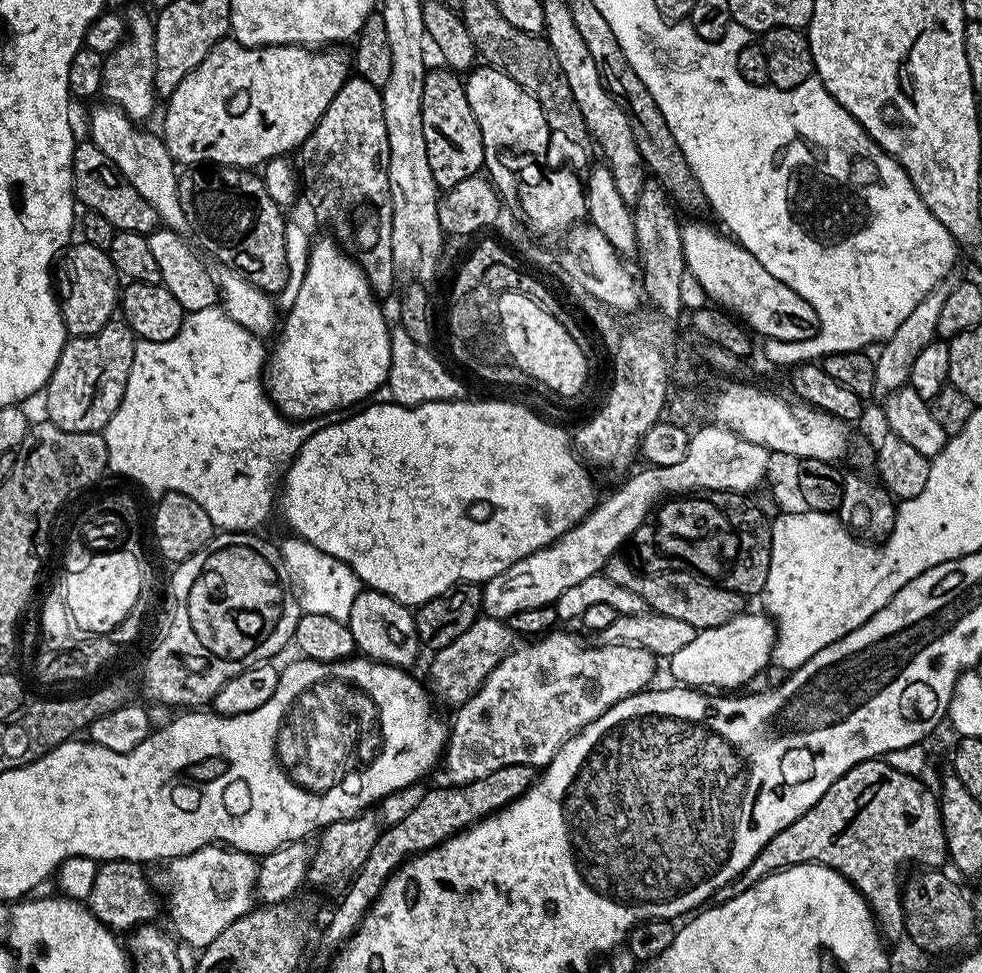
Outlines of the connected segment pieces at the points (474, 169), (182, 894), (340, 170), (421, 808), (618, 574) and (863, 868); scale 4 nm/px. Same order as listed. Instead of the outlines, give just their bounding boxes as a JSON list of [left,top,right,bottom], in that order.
[[421,66,484,190],[166,844,260,950],[298,75,398,298],[320,764,538,954],[603,554,746,630],[712,758,948,941]]

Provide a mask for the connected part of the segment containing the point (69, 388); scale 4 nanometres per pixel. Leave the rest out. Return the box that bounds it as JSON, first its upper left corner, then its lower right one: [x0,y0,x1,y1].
[42,322,136,433]

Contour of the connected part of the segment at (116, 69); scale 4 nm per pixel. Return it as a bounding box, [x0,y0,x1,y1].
[99,6,158,122]

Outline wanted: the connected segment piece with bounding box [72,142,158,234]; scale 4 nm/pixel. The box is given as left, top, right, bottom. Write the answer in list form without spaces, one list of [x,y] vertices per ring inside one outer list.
[[[91,142],[77,143],[76,148],[72,151],[72,187],[74,196],[77,201],[89,212],[97,212],[102,214],[102,218],[106,218],[112,223],[113,228],[122,232],[142,232],[149,233],[156,231],[158,227],[158,219],[154,207],[146,202],[142,195],[123,179],[118,169],[115,168],[114,162],[110,158],[106,158],[102,154],[98,146]]]

